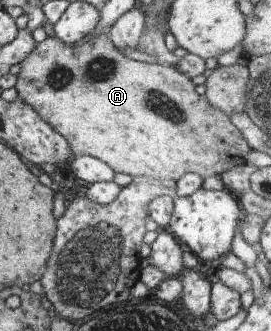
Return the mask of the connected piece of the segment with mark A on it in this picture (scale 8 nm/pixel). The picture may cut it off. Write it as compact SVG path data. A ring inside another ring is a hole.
M98 34L97 37L86 38L78 44L65 44L60 39L47 37L44 41L36 44L32 53L18 65L16 89L20 99L30 104L32 109L44 121L47 121L56 132L62 134L69 143L73 157L92 156L109 165L115 172L128 173L132 177L145 177L152 179L174 179L176 182L187 173L198 174L203 180L211 175L222 175L233 167L245 164L247 155L252 151L244 139L242 132L233 124L230 116L218 108L211 106L204 95L196 92L196 86L186 74L179 72L174 65L149 64L139 62L124 56L108 34Z

